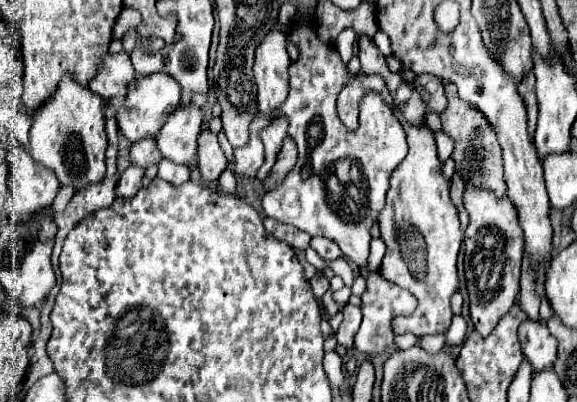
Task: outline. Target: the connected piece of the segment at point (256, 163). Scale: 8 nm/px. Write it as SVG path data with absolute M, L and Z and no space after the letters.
M256 114L254 118L254 124L252 124L252 136L250 136L250 142L242 148L236 148L234 150L235 162L233 164L233 170L236 175L241 175L249 179L255 179L259 168L264 162L264 145L258 138L258 132L268 126L270 120L264 118L262 114Z

